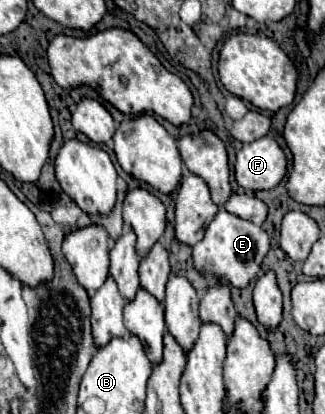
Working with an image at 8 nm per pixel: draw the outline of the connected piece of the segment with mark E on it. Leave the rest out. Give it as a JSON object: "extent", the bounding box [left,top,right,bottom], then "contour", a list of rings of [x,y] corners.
{"extent":[193,209,269,287],"contour":[[[219,209],[215,219],[207,225],[205,237],[193,247],[193,261],[195,267],[203,273],[213,273],[223,277],[233,287],[247,287],[249,279],[253,279],[259,269],[265,253],[269,251],[269,235],[261,225],[245,221],[237,215]]]}

